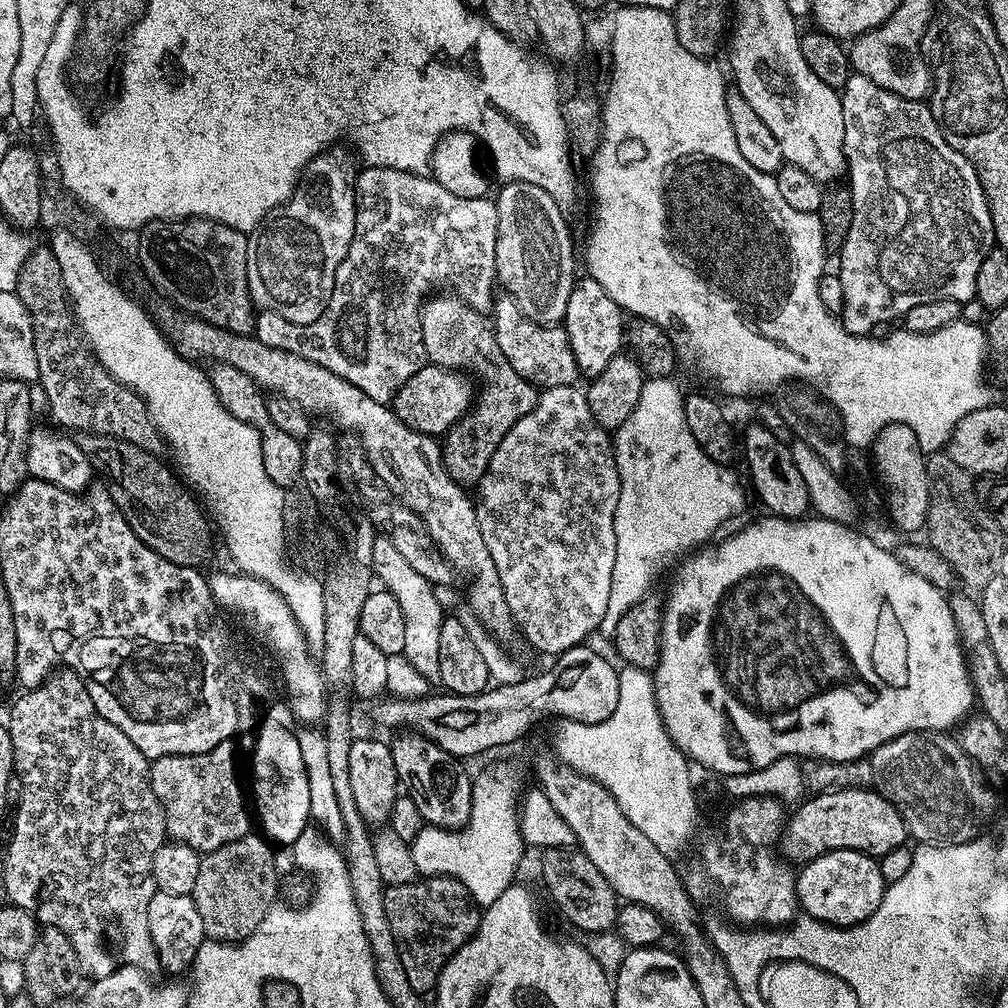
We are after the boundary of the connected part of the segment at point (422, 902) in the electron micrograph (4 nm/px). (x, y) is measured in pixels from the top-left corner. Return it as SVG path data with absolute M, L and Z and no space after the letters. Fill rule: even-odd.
M449 876L417 878L411 884L385 887L384 901L386 918L390 918L390 930L394 930L394 942L398 942L398 954L402 954L410 986L422 994L431 993L448 959L475 934L481 909L466 886Z

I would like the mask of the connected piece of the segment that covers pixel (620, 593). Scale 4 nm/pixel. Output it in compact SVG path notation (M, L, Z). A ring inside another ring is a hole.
M667 376L645 379L642 394L638 394L638 406L634 406L634 414L630 414L630 418L626 418L626 422L622 422L622 426L614 432L620 493L618 506L614 510L616 553L605 617L612 622L610 626L615 628L618 618L626 614L630 606L649 595L651 588L648 587L652 579L666 562L675 561L685 552L707 545L717 535L715 532L744 508L744 488L739 478L732 472L724 472L728 471L725 465L714 462L714 458L710 458L706 450L698 446L684 413L685 393L680 392L674 381Z

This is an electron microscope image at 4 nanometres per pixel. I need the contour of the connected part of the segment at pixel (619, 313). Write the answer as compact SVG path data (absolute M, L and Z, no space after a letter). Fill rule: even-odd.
M590 275L577 279L576 285L570 290L570 302L566 302L562 326L568 335L570 350L574 350L576 365L585 377L602 374L610 358L621 355L622 345L626 340L625 313Z

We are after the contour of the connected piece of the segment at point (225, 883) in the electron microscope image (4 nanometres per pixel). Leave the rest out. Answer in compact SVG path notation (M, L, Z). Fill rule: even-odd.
M249 834L218 850L201 855L198 882L194 882L191 897L196 904L198 914L202 914L202 926L207 939L218 940L222 944L240 944L254 934L255 928L262 922L264 915L277 903L276 856L272 853L272 849L274 849L273 845L263 835Z

